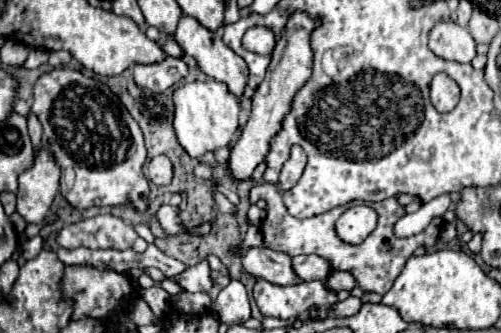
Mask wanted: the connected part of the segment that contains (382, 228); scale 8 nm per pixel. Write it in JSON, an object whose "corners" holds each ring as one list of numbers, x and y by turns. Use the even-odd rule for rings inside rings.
{"corners":[[293,146,291,148,291,158,285,162,285,166,281,170,281,176,279,176,279,182,277,184,261,182,261,184,255,184,251,188,251,202,253,204,257,200,265,200,267,202,267,218,261,224,261,234,263,234,263,246,265,248,273,248,273,250,285,252,289,256,299,256,299,254,317,254,317,256,323,256,325,260,331,262,333,270,343,270,343,272,353,274,355,280,357,280,357,286,363,292,385,294,391,288,391,284,395,282,395,278,399,276,399,272,403,270,403,264,407,262,407,258,419,246,431,248,437,242,439,234,415,234,411,238,397,238,395,236,393,226,395,226,395,222,401,216,405,216,405,208,397,202,397,198,387,198,383,202,366,202,367,205,371,206,379,214,379,222,377,222,377,228,359,246,351,246,351,244,345,244,341,240,333,240,333,224,337,222,337,218,347,208,364,203,360,200,333,208,331,212,325,212,325,214,319,214,319,216,313,216,313,218,305,218,305,220,289,216,287,206,283,202,283,194,287,190,291,190,299,182,303,170,305,170,305,164,307,164,305,150,301,146]]}

